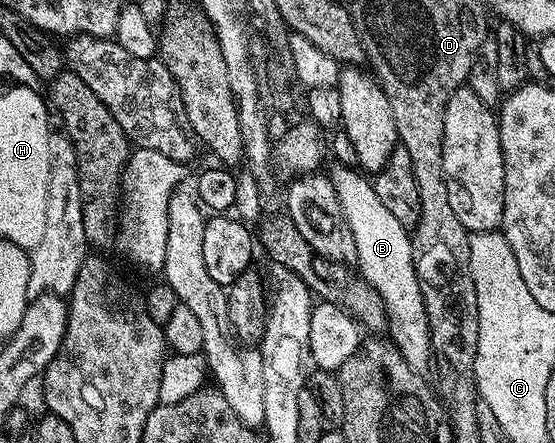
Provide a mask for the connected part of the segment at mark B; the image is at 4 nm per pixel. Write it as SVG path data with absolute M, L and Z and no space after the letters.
M333 165L333 168L328 168L327 174L339 197L339 205L343 205L343 217L347 217L351 237L355 237L356 270L361 270L358 271L360 278L366 279L383 301L388 330L393 330L393 346L401 352L407 365L414 371L428 372L433 358L433 346L429 336L427 309L423 305L421 282L413 264L413 240L410 232L399 225L399 220L383 206L372 182L360 170Z

